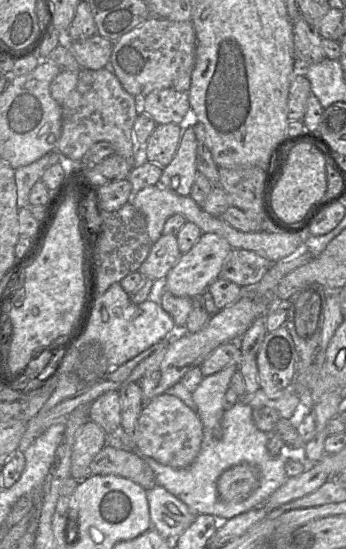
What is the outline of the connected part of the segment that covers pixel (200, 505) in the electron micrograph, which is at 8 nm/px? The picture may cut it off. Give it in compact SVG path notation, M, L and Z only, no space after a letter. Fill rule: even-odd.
M238 400L231 409L225 411L221 419L222 437L216 439L211 431L204 431L200 451L194 462L188 467L173 468L158 463L153 458L141 454L138 450L133 452L150 466L156 485L185 503L190 511L196 514L211 515L219 521L233 518L262 506L288 479L285 471L288 453L283 448L278 455L273 456L269 453L267 449L268 434L259 430L255 425L252 409L250 405ZM240 464L249 464L258 469L258 485L247 498L225 502L218 494L217 480L224 471Z

